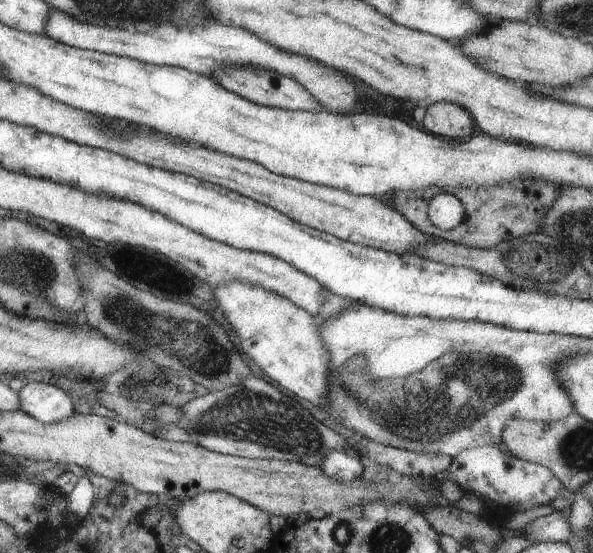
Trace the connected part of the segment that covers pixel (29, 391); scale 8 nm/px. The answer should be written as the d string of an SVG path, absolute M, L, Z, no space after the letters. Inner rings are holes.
M39 382L25 384L18 391L19 409L43 423L53 423L72 415L74 404L62 389Z

